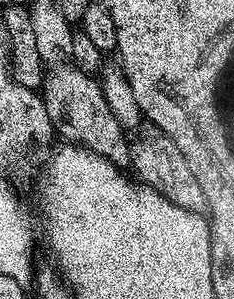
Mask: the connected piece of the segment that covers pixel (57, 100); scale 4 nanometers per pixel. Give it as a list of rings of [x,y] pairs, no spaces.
[[[71,63],[54,66],[50,71],[52,72],[50,74],[48,72],[44,78],[41,94],[54,132],[66,142],[79,145],[90,153],[107,158],[117,168],[128,168],[131,145],[126,141],[125,130],[115,119],[107,99],[103,97],[100,82],[92,74],[83,72]]]

